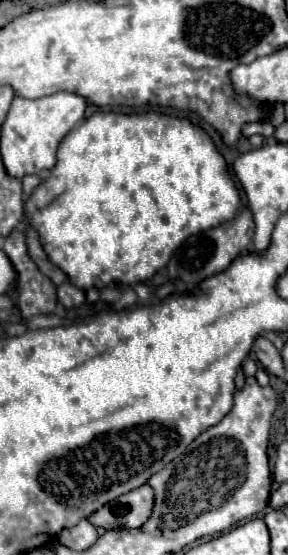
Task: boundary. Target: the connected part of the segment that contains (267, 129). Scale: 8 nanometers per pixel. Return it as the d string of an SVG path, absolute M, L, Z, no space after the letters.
M252 121L252 123L244 123L242 127L242 135L250 137L250 135L262 135L262 137L270 137L272 135L272 125L266 121Z

